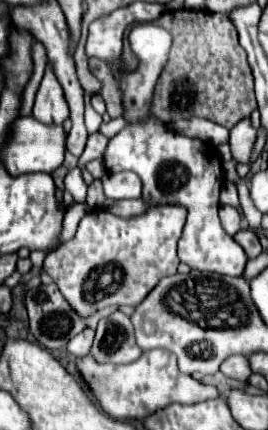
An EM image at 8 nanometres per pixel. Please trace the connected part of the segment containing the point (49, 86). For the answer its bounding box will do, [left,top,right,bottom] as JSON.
[33,65,69,125]

